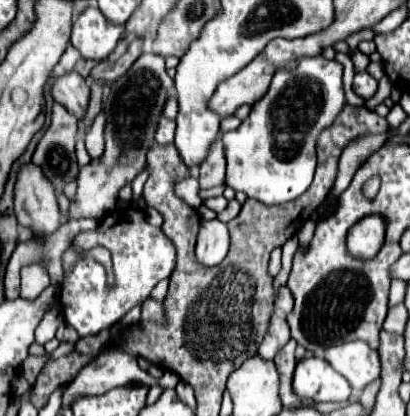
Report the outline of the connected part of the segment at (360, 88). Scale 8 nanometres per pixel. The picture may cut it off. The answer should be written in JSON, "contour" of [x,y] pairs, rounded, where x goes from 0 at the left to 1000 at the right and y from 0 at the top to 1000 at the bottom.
{"contour":[[[883,171],[883,175],[868,175],[868,180],[863,180],[859,214],[863,214],[863,224],[878,228],[883,238],[902,238],[902,233],[917,224],[917,214],[922,214],[922,195],[917,195],[902,175]]]}

